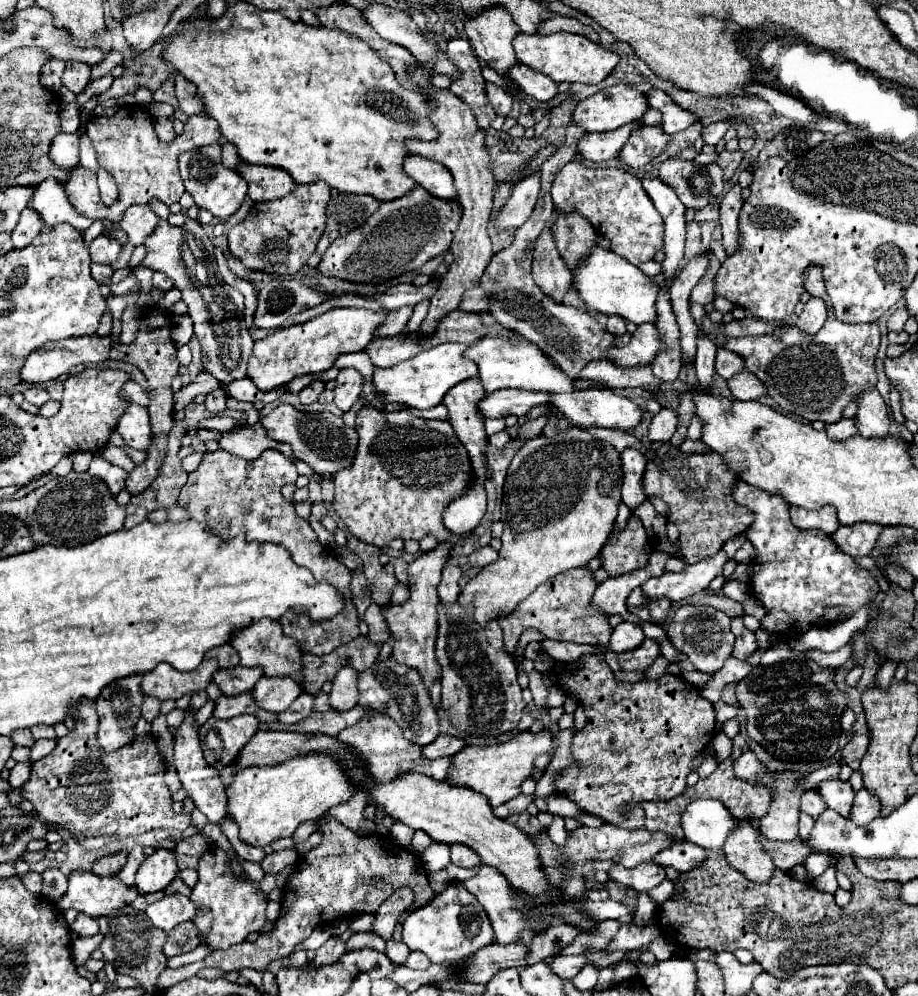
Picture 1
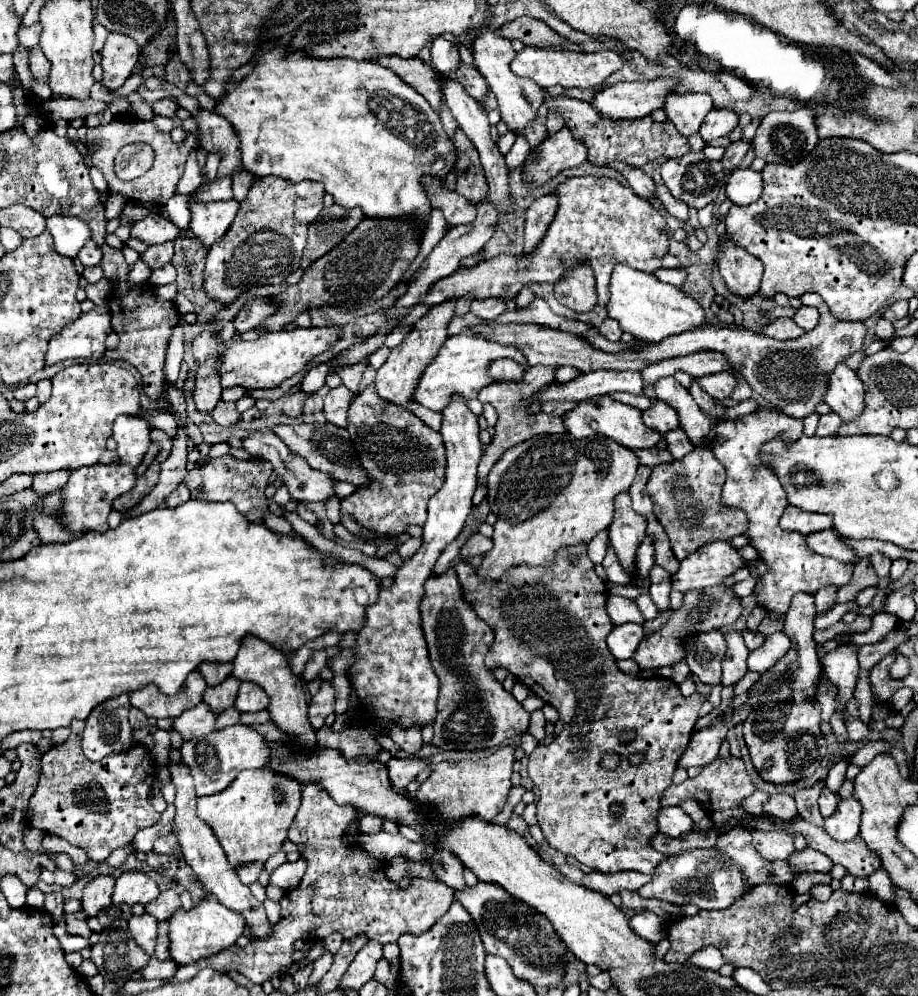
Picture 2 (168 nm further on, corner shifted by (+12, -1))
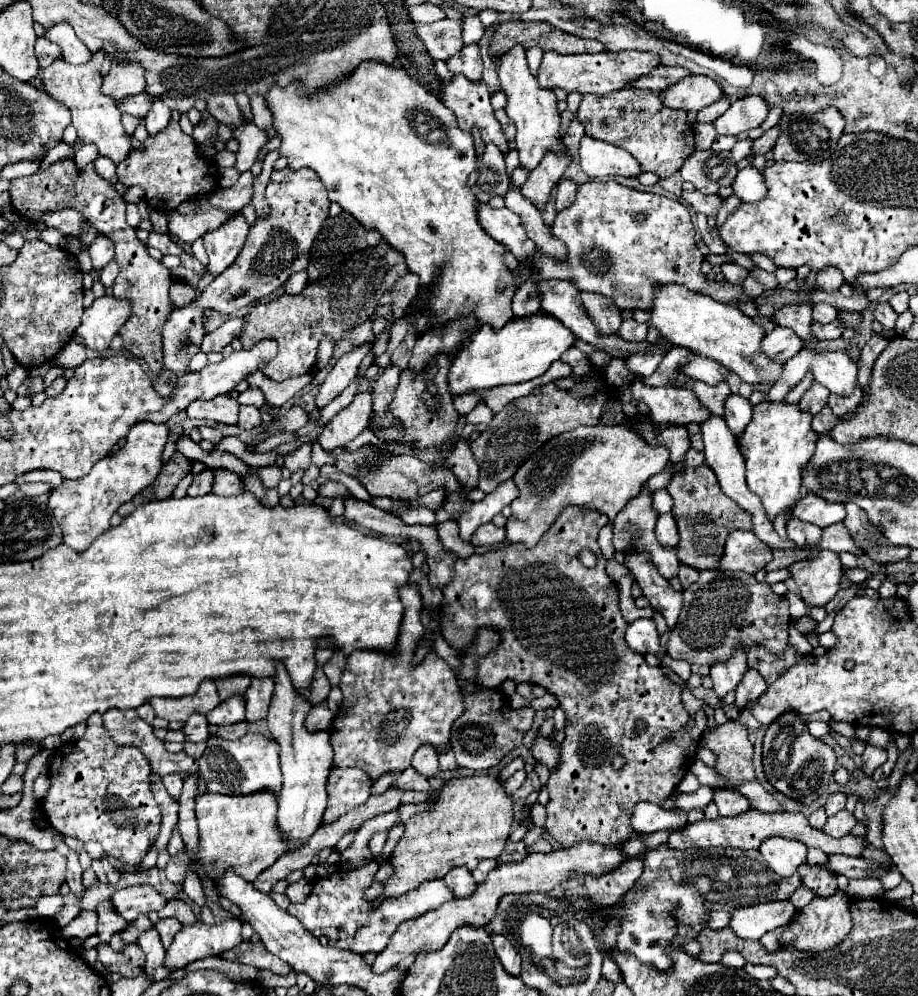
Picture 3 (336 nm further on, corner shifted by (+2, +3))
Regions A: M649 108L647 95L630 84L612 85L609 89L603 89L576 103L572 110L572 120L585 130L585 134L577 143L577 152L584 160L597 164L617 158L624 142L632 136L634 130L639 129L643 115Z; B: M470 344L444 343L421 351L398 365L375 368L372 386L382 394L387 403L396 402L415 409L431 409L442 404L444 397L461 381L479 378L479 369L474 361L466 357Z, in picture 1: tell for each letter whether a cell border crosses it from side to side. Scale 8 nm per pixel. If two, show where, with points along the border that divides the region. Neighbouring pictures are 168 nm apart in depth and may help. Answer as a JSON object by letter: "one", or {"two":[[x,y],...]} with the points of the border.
{"A":{"two":[[640,123],[635,121],[623,124],[612,130],[585,132]]},"B":"one"}

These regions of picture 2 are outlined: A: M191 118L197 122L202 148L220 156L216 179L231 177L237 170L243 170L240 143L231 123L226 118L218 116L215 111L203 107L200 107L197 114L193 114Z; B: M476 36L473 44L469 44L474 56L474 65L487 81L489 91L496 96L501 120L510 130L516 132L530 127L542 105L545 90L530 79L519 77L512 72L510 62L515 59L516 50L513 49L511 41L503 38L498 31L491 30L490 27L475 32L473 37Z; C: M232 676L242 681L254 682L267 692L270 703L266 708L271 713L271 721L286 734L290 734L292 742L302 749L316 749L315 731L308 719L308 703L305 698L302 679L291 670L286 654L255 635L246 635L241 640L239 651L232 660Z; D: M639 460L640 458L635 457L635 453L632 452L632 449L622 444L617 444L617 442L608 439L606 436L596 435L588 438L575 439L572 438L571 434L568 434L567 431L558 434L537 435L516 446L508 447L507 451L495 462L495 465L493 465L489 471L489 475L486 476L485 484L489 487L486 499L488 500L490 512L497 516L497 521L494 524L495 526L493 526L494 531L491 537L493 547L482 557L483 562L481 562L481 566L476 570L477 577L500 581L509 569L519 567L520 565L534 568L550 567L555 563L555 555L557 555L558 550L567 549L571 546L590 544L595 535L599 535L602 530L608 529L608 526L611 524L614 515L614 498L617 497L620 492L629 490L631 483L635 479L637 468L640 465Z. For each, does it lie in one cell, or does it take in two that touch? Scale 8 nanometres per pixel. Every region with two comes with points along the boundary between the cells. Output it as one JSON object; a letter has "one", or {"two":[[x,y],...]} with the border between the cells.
{"A":"one","B":"one","C":"one","D":"one"}

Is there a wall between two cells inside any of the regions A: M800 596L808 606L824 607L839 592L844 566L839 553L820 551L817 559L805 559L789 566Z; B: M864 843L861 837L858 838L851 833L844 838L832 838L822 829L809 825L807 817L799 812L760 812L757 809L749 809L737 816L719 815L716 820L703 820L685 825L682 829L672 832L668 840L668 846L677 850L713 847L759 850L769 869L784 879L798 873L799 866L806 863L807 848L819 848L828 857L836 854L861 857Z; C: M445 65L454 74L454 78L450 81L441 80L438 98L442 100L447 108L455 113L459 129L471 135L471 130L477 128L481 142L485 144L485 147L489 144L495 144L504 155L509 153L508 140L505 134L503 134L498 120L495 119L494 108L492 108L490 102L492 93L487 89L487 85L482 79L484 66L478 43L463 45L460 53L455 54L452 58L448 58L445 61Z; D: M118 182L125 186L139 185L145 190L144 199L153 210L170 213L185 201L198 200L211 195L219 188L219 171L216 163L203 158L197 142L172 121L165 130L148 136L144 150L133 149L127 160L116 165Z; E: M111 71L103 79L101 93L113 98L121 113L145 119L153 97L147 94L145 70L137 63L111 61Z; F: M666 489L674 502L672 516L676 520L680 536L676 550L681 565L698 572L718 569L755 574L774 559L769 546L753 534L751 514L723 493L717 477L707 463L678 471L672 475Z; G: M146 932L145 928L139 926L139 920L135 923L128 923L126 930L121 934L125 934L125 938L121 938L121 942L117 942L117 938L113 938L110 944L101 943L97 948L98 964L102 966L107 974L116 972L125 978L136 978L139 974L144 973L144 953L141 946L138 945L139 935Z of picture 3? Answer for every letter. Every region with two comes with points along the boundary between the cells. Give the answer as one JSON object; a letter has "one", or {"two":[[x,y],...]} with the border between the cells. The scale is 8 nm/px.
{"A":"one","B":{"two":[[807,847],[798,840],[772,836],[768,837],[760,845],[759,850]]},"C":{"two":[[454,75],[460,73],[471,81],[481,79]]},"D":"one","E":{"two":[[145,91],[128,96],[117,102]]},"F":{"two":[[751,530],[737,528],[726,538],[718,568]]},"G":{"two":[[137,943],[129,943],[122,951],[115,950],[110,944]]}}

